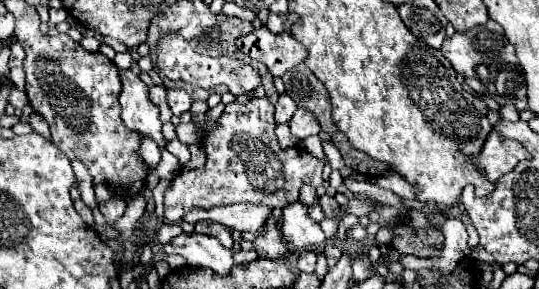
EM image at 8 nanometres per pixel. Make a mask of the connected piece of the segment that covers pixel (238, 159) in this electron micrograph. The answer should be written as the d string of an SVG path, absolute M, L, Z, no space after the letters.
M251 98L249 102L233 102L225 106L219 118L219 128L205 136L203 148L207 152L207 164L189 172L179 172L165 192L165 220L181 222L183 214L193 206L213 208L223 204L261 204L267 208L285 208L299 198L299 188L311 184L319 188L323 184L323 162L311 156L307 150L293 146L281 150L275 138L273 104L263 98Z

